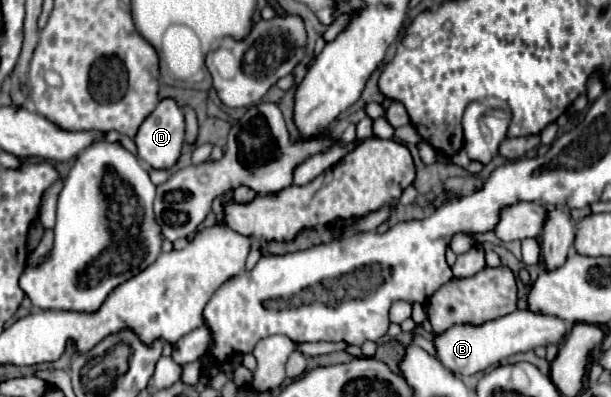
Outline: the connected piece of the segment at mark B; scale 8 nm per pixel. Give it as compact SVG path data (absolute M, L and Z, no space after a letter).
M516 310L512 314L506 314L498 320L484 322L480 326L472 324L458 324L448 328L442 334L434 334L432 342L436 346L438 360L454 374L472 376L478 372L484 372L486 368L496 366L500 360L514 356L518 352L528 352L538 346L550 346L560 344L566 334L566 324L560 318L534 314L528 310Z

